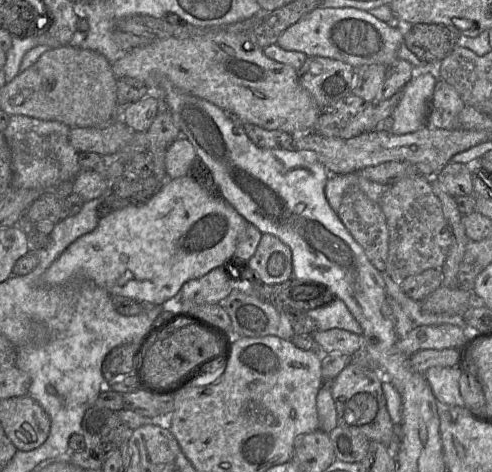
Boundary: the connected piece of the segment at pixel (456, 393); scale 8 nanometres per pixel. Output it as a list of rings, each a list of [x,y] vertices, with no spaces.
[[[431,367],[425,372],[425,377],[436,400],[444,405],[460,407],[463,398],[460,394],[460,371],[453,367]]]

